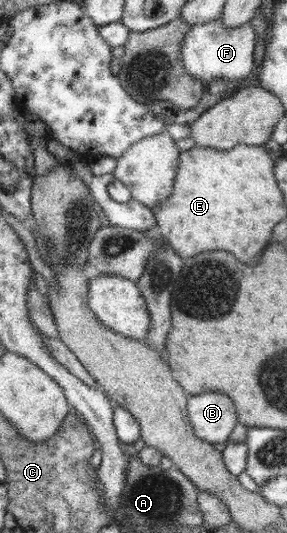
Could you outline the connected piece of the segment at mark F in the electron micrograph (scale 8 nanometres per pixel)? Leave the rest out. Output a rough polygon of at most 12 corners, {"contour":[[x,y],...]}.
{"contour":[[251,22],[191,27],[181,61],[192,78],[243,84],[254,73]]}

